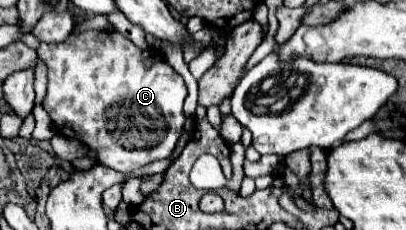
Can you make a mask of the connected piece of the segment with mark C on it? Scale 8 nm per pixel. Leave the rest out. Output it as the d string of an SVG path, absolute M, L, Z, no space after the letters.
M85 31L81 35L71 35L63 43L41 45L37 55L49 69L43 109L49 113L59 135L83 141L93 153L97 153L101 165L125 175L171 155L179 135L183 133L183 101L187 97L187 87L183 77L167 61L139 49L117 31Z

